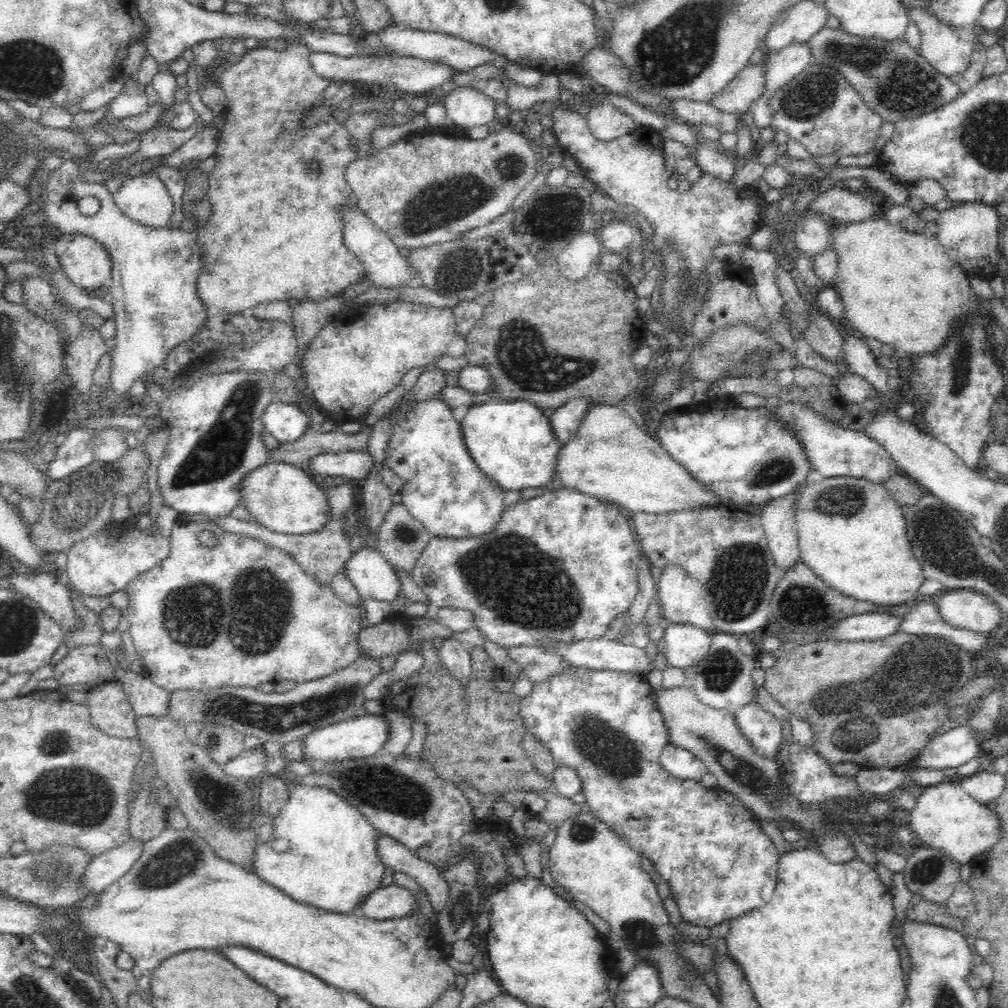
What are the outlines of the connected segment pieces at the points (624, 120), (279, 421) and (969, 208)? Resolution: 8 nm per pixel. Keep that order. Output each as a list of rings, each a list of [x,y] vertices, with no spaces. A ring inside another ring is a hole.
[[[608,101],[591,105],[587,125],[592,135],[604,142],[624,136],[637,128],[628,114],[618,111]]]
[[[273,401],[263,413],[264,432],[269,432],[282,444],[294,442],[306,432],[310,419],[299,407]]]
[[[959,203],[954,208],[939,212],[935,222],[938,229],[936,237],[945,248],[950,261],[961,266],[967,275],[988,280],[999,272],[998,219],[998,214],[992,205]]]

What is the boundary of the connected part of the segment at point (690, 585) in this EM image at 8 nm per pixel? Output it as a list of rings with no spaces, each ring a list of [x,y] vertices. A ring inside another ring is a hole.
[[[666,564],[656,586],[656,600],[666,623],[694,625],[713,631],[713,620],[701,584],[679,564]]]

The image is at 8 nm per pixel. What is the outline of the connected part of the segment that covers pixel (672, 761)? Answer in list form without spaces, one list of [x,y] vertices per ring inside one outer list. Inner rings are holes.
[[[668,744],[659,759],[663,770],[676,780],[694,780],[700,782],[709,773],[709,769],[688,750]]]

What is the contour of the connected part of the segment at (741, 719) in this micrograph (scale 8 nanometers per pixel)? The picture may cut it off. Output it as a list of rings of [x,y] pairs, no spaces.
[[[757,689],[748,704],[734,711],[738,731],[750,742],[751,748],[765,760],[778,760],[782,748],[782,723],[770,711],[761,707],[757,700]]]

